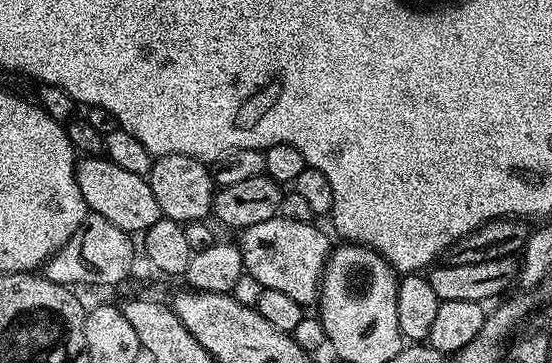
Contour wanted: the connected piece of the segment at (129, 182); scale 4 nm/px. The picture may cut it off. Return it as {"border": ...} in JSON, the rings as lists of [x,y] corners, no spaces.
{"border":[[[82,157],[79,160],[78,168],[75,171],[73,168],[72,171],[72,182],[76,188],[77,198],[86,203],[87,212],[105,217],[107,221],[112,221],[112,225],[131,233],[145,233],[148,229],[152,229],[152,225],[156,225],[158,219],[163,218],[147,176],[127,173],[126,170],[120,169],[120,165],[112,165],[112,161],[105,157]]]}

